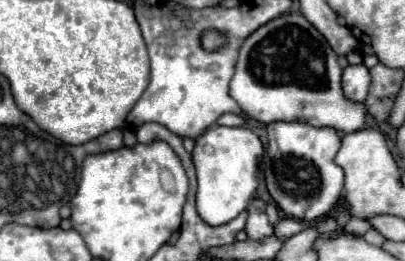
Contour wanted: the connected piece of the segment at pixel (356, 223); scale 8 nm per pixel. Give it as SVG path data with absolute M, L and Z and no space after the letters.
M351 218L345 226L341 226L343 232L357 232L357 234L365 234L369 228L371 226L365 220L361 220L361 218Z

